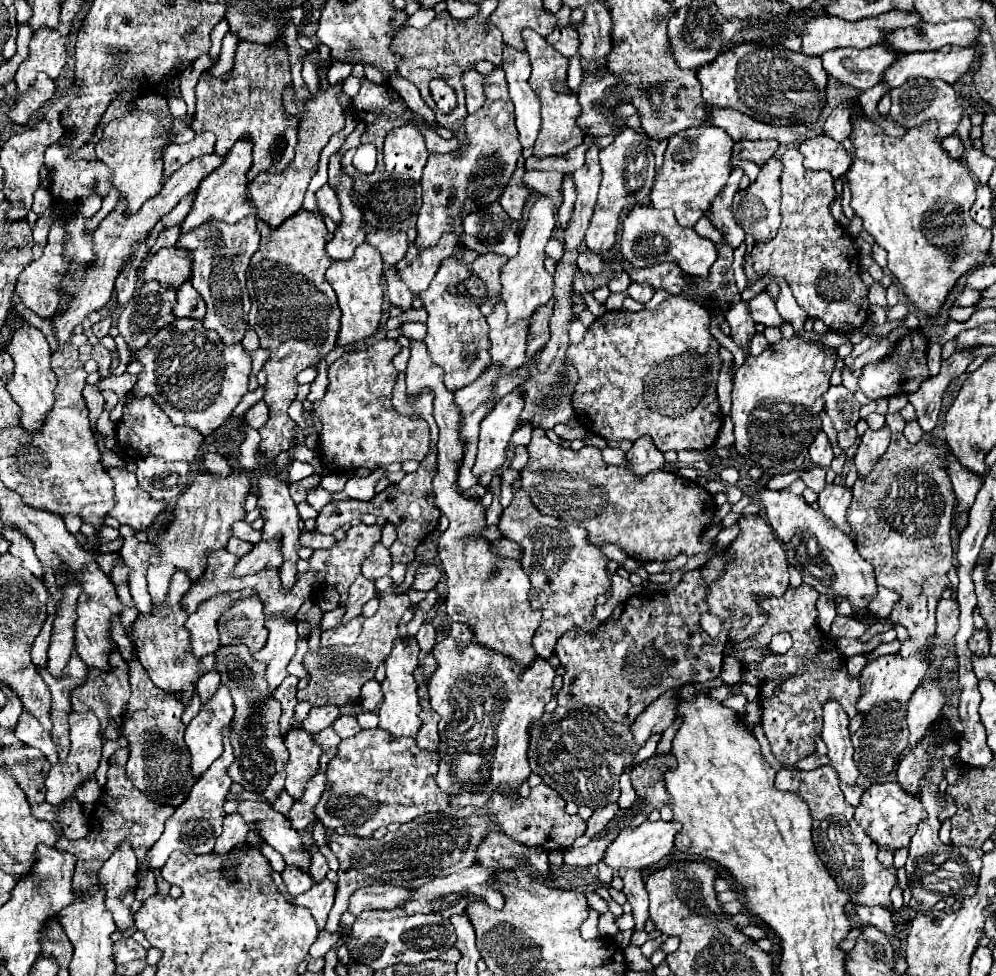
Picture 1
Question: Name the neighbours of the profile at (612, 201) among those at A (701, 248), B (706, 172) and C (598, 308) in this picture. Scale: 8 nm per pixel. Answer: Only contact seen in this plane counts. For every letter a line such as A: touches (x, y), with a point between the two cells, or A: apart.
A: touches (635, 204)
B: touches (652, 186)
C: apart

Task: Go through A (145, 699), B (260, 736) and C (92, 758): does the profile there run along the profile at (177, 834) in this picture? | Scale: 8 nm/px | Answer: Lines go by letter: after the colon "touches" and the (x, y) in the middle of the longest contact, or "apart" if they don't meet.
A: touches (188, 794)
B: touches (233, 754)
C: apart

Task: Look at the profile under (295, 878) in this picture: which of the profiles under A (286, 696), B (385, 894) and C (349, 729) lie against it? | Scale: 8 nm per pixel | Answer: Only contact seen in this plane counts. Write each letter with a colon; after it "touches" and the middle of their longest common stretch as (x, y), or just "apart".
A: apart
B: apart
C: apart

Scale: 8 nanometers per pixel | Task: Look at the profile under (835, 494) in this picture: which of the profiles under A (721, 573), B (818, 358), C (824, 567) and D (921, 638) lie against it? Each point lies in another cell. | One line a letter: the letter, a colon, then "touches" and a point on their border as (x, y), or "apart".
A: apart
B: apart
C: touches (833, 523)
D: touches (846, 512)

